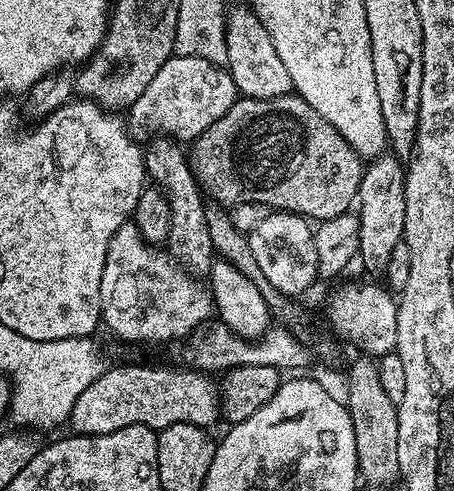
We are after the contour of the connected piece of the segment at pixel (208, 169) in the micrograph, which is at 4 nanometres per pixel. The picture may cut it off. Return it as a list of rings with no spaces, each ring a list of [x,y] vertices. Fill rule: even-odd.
[[[295,93],[283,94],[277,98],[241,97],[220,120],[215,120],[214,124],[210,125],[210,128],[206,128],[191,143],[190,161],[203,193],[209,199],[219,202],[221,206],[233,208],[243,202],[257,202],[268,206],[273,211],[298,214],[302,218],[315,220],[317,223],[330,220],[334,216],[342,216],[353,209],[356,202],[356,193],[360,187],[365,168],[365,163],[354,152],[354,148],[350,148],[350,144],[346,144],[342,132],[338,132],[338,128],[334,128],[334,124],[330,124],[330,120],[322,120],[322,116],[318,116],[318,112],[314,112],[314,108],[310,108],[310,104],[306,104],[306,100],[302,100]]]

